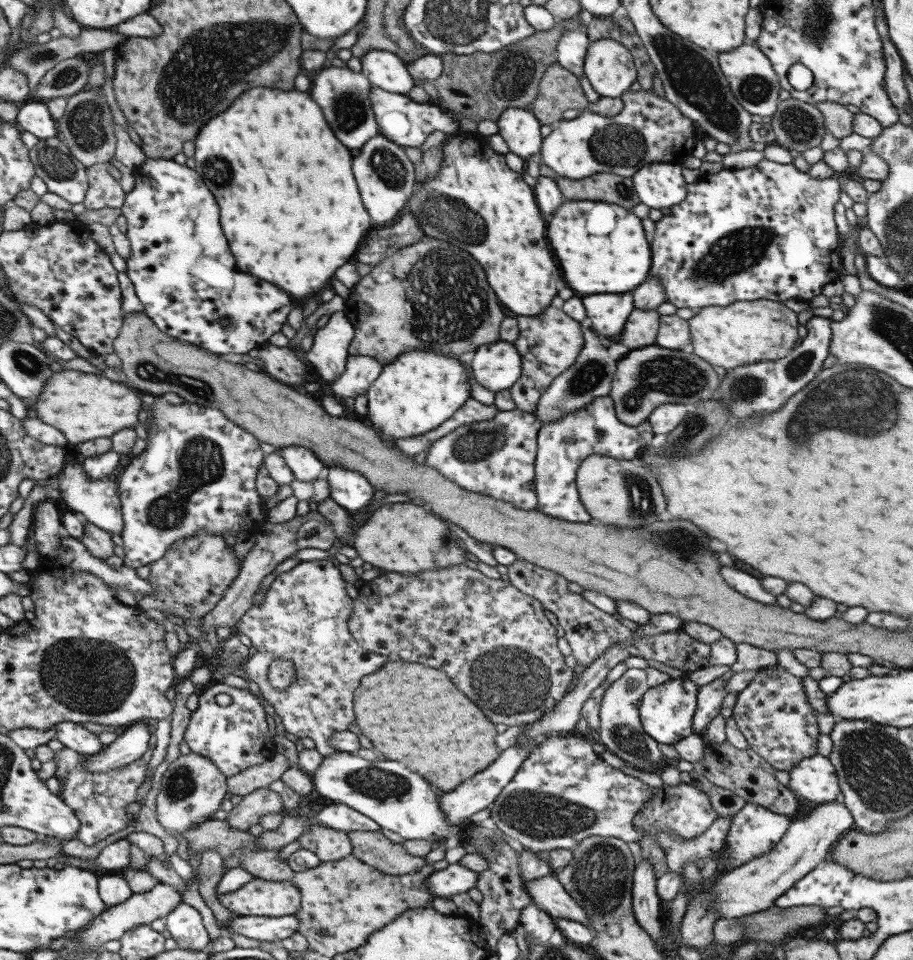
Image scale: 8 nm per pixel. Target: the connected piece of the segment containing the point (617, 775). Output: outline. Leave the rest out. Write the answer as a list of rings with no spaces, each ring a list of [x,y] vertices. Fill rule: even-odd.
[[[570,733],[549,735],[534,746],[515,771],[511,781],[487,809],[497,830],[505,838],[517,840],[523,850],[535,854],[557,849],[572,850],[589,836],[619,838],[625,843],[639,842],[642,833],[633,827],[633,818],[651,796],[651,788],[646,784],[607,765],[599,754],[593,753],[591,744],[583,736]]]

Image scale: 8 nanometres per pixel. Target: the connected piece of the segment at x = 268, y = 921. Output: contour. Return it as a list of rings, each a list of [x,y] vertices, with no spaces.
[[[294,915],[279,917],[263,916],[235,916],[227,922],[227,927],[233,933],[253,938],[253,940],[265,940],[267,942],[280,941],[297,933],[299,921]]]

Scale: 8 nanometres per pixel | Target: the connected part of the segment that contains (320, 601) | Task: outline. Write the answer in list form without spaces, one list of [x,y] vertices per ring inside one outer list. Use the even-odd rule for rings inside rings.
[[[312,560],[312,561],[301,561],[293,566],[291,569],[286,572],[279,573],[276,578],[271,582],[271,585],[264,593],[264,601],[260,604],[253,605],[251,608],[245,611],[245,614],[240,618],[236,623],[236,629],[238,634],[244,634],[249,638],[251,646],[256,648],[257,653],[255,655],[246,655],[243,665],[241,666],[241,672],[243,672],[250,680],[253,680],[259,688],[259,692],[263,700],[269,702],[273,706],[273,710],[279,718],[281,718],[281,724],[286,732],[293,734],[296,738],[311,738],[314,742],[314,747],[317,749],[317,752],[323,757],[328,757],[330,754],[336,753],[339,750],[336,750],[334,746],[331,746],[328,743],[328,738],[334,733],[342,730],[347,730],[347,725],[351,724],[354,721],[354,714],[352,711],[352,694],[361,677],[364,677],[366,674],[371,674],[376,670],[379,670],[383,663],[386,663],[388,660],[381,656],[380,654],[375,654],[369,650],[361,648],[351,636],[350,631],[347,628],[347,619],[349,618],[349,613],[352,609],[352,600],[347,597],[345,592],[346,582],[344,582],[339,574],[339,570],[331,563],[329,560]],[[274,658],[280,658],[281,660],[290,660],[292,662],[292,669],[294,670],[294,682],[289,683],[289,685],[281,690],[271,687],[267,683],[267,668]]]

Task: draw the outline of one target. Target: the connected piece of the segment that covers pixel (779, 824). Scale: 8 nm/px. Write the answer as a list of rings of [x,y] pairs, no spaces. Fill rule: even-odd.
[[[745,803],[745,806],[732,816],[727,836],[723,838],[721,851],[716,854],[719,858],[717,874],[729,872],[731,869],[752,861],[757,856],[771,852],[771,848],[781,840],[780,838],[790,824],[791,820],[787,816],[774,814],[755,804]]]

